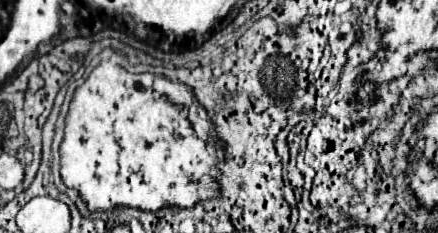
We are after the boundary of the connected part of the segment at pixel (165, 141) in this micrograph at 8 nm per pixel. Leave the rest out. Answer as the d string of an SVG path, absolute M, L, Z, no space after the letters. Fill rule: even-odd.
M104 60L74 94L66 116L66 134L60 146L60 174L66 186L80 192L90 210L110 210L122 204L156 212L164 206L190 208L198 200L218 196L216 178L220 174L218 164L222 160L222 150L196 136L186 120L186 108L172 106L164 96L154 94L152 78L154 74L130 74L118 64Z

